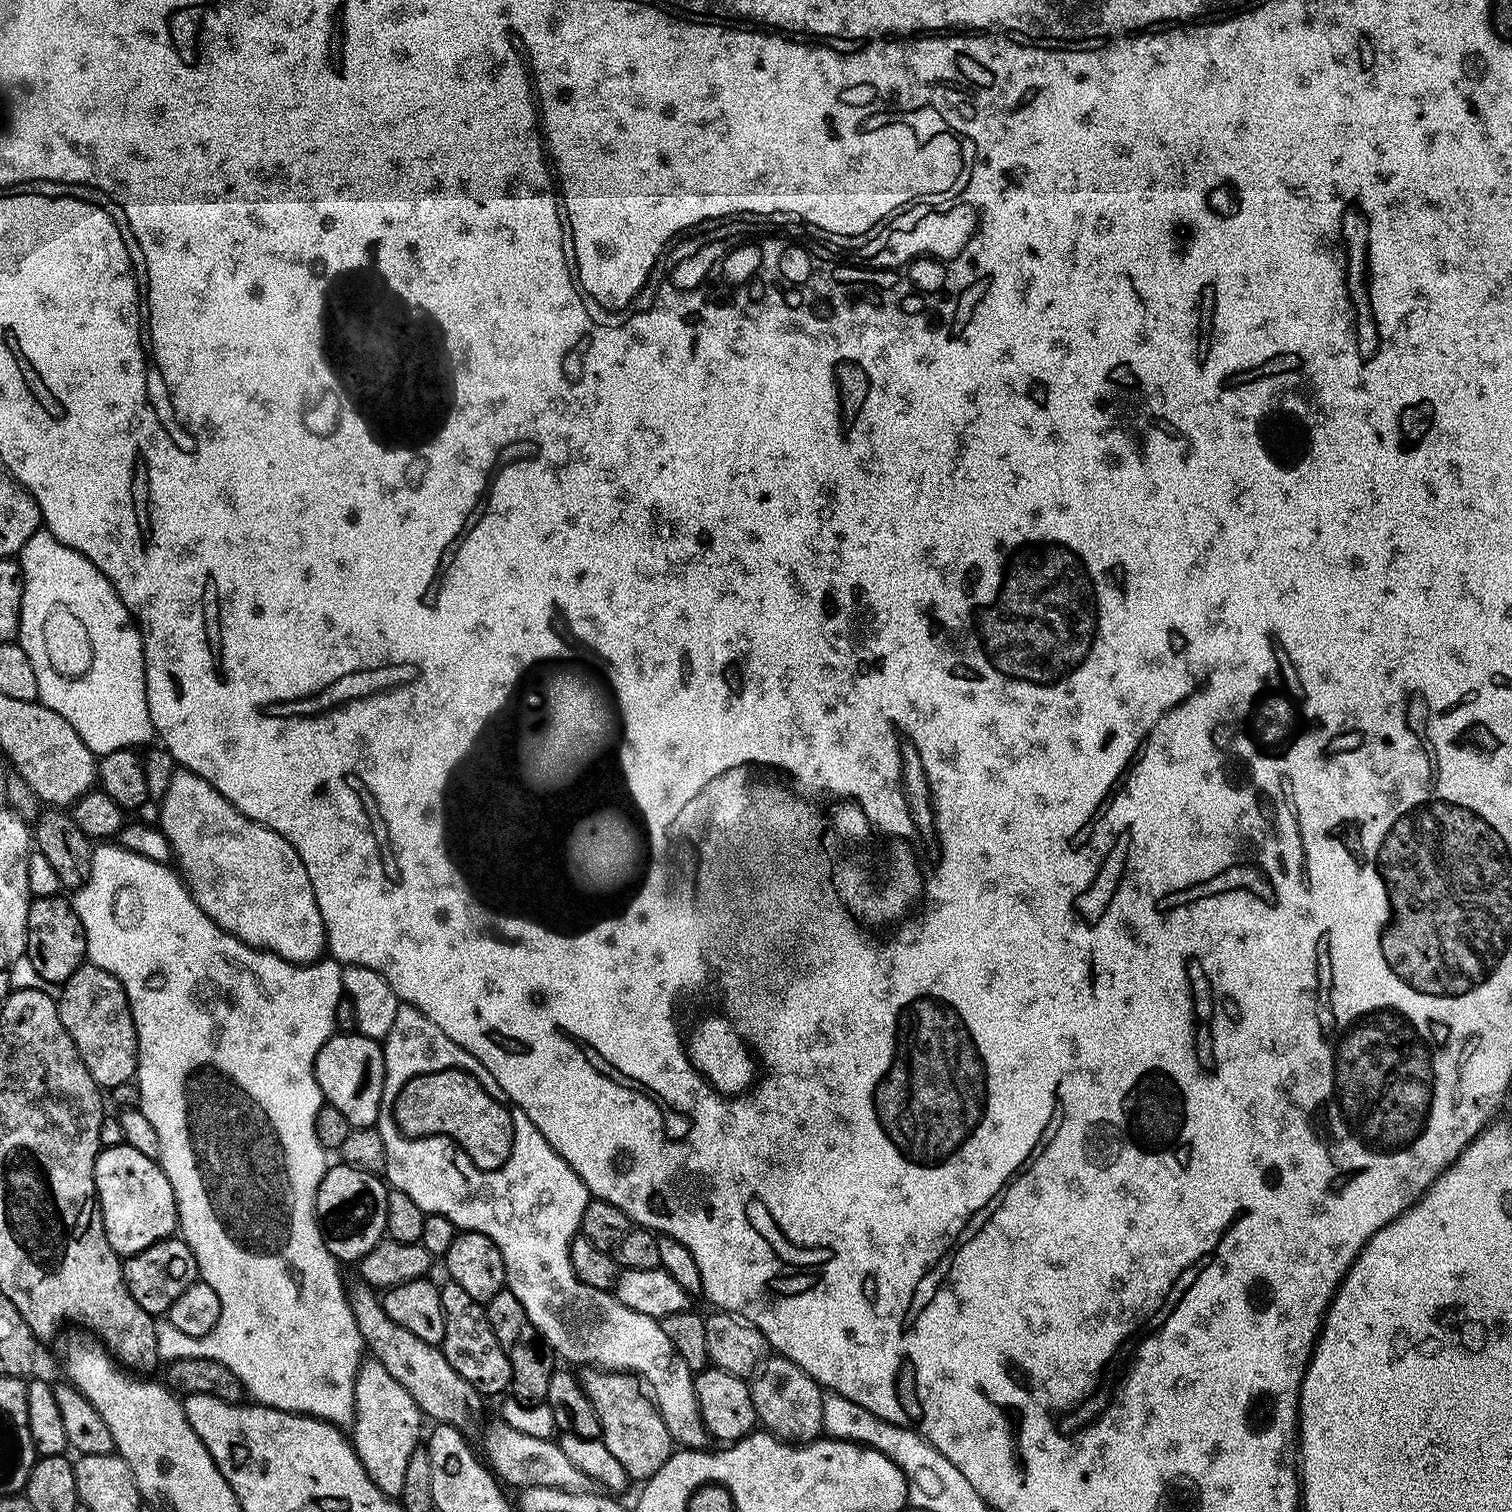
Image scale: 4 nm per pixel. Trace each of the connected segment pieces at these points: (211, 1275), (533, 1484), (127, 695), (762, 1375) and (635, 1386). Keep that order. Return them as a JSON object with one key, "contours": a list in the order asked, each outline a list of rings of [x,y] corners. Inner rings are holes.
{"contours":[[[[97,843],[92,849],[92,859],[88,865],[88,879],[74,892],[74,907],[86,934],[87,959],[94,966],[114,974],[114,978],[122,982],[122,990],[126,990],[138,1041],[134,1077],[135,1084],[141,1092],[138,1108],[144,1112],[158,1134],[158,1143],[161,1147],[158,1163],[174,1190],[179,1235],[194,1254],[200,1271],[199,1279],[213,1288],[222,1306],[222,1314],[218,1314],[214,1330],[205,1336],[187,1336],[174,1330],[167,1318],[157,1319],[158,1357],[164,1362],[181,1356],[214,1358],[225,1364],[228,1370],[239,1378],[245,1393],[255,1403],[263,1404],[265,1408],[298,1412],[302,1416],[313,1416],[337,1426],[351,1425],[356,1414],[356,1375],[360,1369],[360,1361],[365,1359],[366,1349],[362,1334],[358,1334],[354,1314],[348,1305],[346,1283],[344,1284],[343,1278],[340,1277],[341,1265],[332,1257],[330,1250],[326,1250],[316,1221],[316,1195],[326,1171],[326,1150],[316,1137],[318,1110],[326,1102],[316,1081],[316,1055],[336,1032],[336,1013],[341,1011],[344,996],[344,968],[339,960],[331,958],[321,958],[314,964],[291,964],[289,960],[284,960],[273,952],[243,944],[237,936],[232,936],[218,927],[200,909],[198,902],[194,902],[194,898],[184,885],[183,879],[168,864],[159,864],[150,858],[142,858],[142,854],[134,854],[121,848],[119,843]]],[[[497,1422],[488,1436],[488,1460],[491,1471],[505,1485],[506,1483],[517,1484],[517,1489],[520,1490],[557,1488],[563,1492],[586,1494],[587,1492],[595,1493],[598,1488],[595,1480],[582,1474],[582,1470],[578,1470],[578,1466],[574,1466],[574,1462],[570,1462],[570,1458],[562,1454],[560,1445],[555,1439],[530,1437],[529,1434],[520,1433],[503,1422]]],[[[41,530],[33,534],[25,542],[24,547],[20,549],[18,559],[22,566],[22,574],[24,575],[18,643],[22,651],[26,654],[26,658],[30,658],[30,666],[34,666],[34,678],[38,678],[38,699],[40,703],[46,705],[50,710],[54,710],[54,714],[62,714],[62,718],[66,718],[66,722],[70,722],[70,726],[74,726],[74,730],[78,730],[78,738],[82,738],[82,742],[86,742],[86,746],[91,752],[95,752],[97,757],[110,754],[119,748],[135,749],[137,746],[140,746],[136,744],[144,744],[148,739],[153,739],[152,719],[150,718],[148,703],[146,702],[144,641],[140,639],[140,629],[137,628],[136,621],[133,620],[132,616],[126,610],[122,598],[118,598],[114,586],[100,573],[98,566],[94,566],[94,562],[90,562],[80,552],[68,548],[62,542],[58,542],[58,538],[47,530]],[[104,634],[116,634],[116,654],[114,656],[110,656],[110,650],[104,650]],[[108,664],[110,664],[110,668],[114,666],[114,686],[104,686],[104,670],[108,670]]],[[[779,1354],[769,1355],[751,1377],[750,1387],[757,1421],[773,1436],[789,1442],[807,1442],[817,1439],[823,1433],[824,1392],[816,1380],[810,1378],[810,1374],[806,1374],[794,1362]]],[[[585,1372],[588,1373],[582,1376],[584,1392],[598,1414],[600,1434],[606,1450],[610,1450],[610,1454],[622,1462],[622,1470],[626,1470],[633,1481],[648,1480],[674,1451],[672,1435],[666,1430],[666,1422],[662,1422],[655,1403],[646,1395],[641,1381],[627,1372]]]]}

